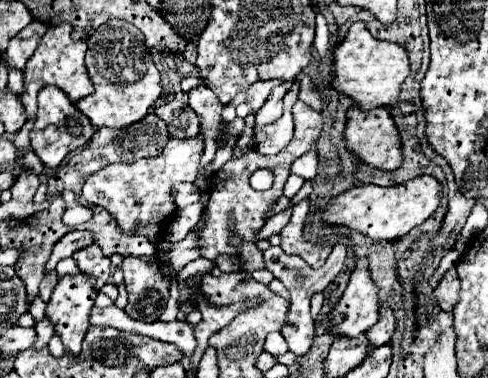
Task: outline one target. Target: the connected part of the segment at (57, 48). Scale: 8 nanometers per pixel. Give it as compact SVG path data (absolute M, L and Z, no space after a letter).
M51 25L47 29L47 33L41 37L39 47L31 55L31 59L27 61L25 71L23 71L25 91L21 93L19 99L25 107L27 117L33 117L37 113L37 91L45 85L57 85L61 91L65 91L65 95L73 103L77 103L81 97L87 97L87 93L93 91L93 83L91 83L87 69L85 69L85 63L83 63L85 51L87 51L85 41L71 39L71 25Z

